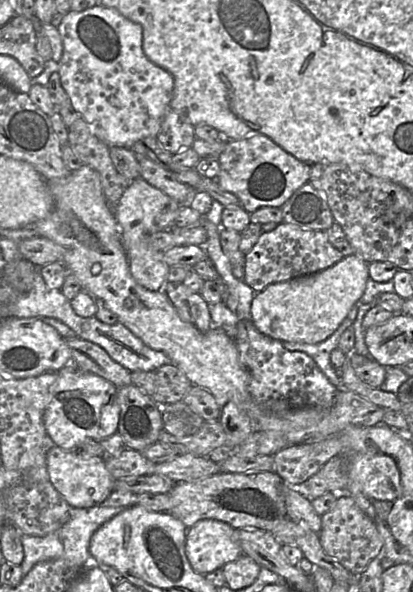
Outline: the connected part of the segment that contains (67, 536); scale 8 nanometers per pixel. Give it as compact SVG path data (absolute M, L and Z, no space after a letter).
M96 505L91 508L71 507L69 520L53 533L44 537L22 534L21 542L24 550L24 559L20 565L22 575L25 576L38 562L47 560L62 559L76 568L97 565L89 552L91 537L102 525L125 509L126 507L108 507L103 505Z

